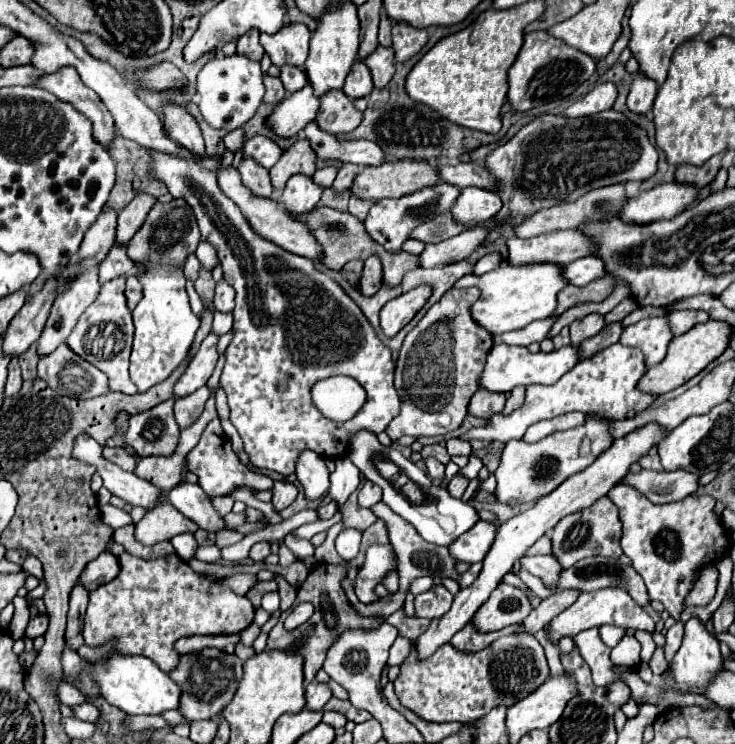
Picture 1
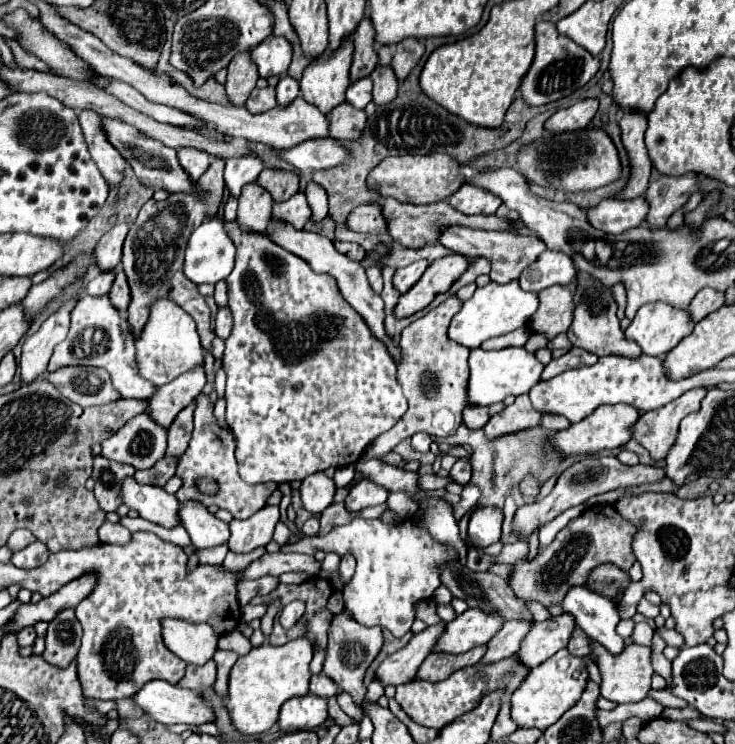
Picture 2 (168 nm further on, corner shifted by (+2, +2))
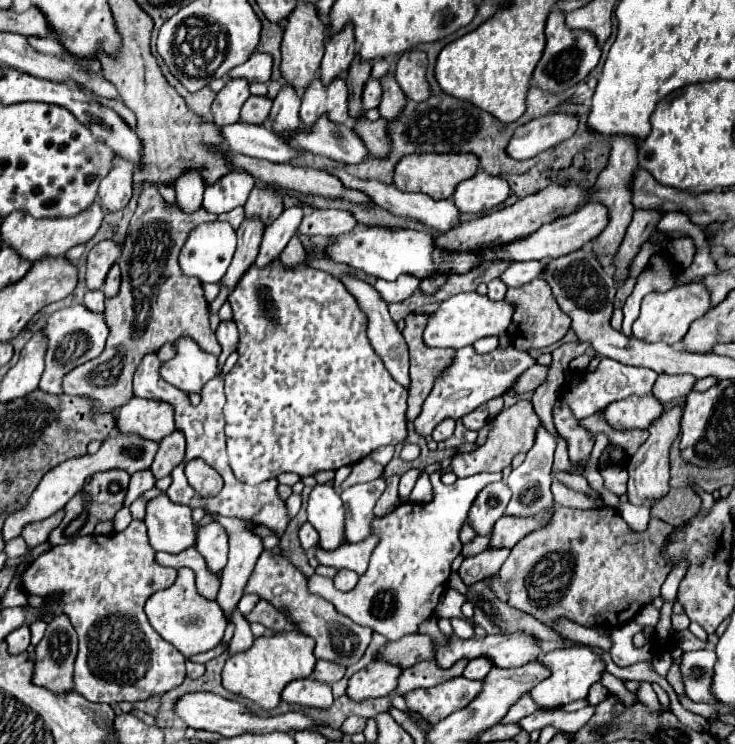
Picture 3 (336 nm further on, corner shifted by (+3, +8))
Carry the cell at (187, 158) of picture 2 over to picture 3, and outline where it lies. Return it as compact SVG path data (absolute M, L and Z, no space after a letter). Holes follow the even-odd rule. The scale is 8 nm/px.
M184 171L176 183L176 201L180 207L184 207L184 211L196 211L196 207L202 205L202 193L206 189L206 183L202 179L202 171Z

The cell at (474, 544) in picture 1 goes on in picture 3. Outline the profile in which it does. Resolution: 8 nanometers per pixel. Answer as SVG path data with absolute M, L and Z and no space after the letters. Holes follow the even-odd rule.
M502 481L490 483L480 491L476 501L472 503L468 511L468 525L478 535L490 535L494 523L504 515L508 501L510 501L508 487Z

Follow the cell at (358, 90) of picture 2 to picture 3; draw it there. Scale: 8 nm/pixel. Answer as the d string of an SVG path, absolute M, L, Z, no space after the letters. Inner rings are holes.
M368 79L368 83L364 85L364 91L362 91L362 105L364 109L374 109L378 107L380 103L380 95L382 95L382 87L376 79Z

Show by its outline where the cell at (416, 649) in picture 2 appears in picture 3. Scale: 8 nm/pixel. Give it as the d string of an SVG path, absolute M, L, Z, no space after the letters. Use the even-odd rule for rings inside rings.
M376 659L368 667L352 675L348 683L348 695L354 701L362 701L368 697L386 697L396 689L400 673L400 665Z

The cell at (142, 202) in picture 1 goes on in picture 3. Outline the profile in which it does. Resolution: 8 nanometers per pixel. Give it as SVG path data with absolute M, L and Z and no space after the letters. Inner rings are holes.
M104 239L92 247L92 251L88 253L88 263L86 263L88 289L102 289L106 273L120 257L120 251L122 251L122 245L116 243L114 239Z

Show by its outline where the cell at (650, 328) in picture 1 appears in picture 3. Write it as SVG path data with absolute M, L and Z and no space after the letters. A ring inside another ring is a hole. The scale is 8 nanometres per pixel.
M694 281L690 285L682 285L666 293L650 293L642 299L640 317L632 325L632 333L648 343L666 341L668 345L674 345L682 339L682 335L688 331L692 321L700 319L708 309L710 309L710 299L702 281Z

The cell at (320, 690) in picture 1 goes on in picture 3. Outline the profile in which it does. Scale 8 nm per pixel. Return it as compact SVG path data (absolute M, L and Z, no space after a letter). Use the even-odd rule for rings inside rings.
M316 661L316 667L312 671L312 679L326 683L326 685L334 685L344 677L344 667L336 665L336 663L328 663L328 661Z

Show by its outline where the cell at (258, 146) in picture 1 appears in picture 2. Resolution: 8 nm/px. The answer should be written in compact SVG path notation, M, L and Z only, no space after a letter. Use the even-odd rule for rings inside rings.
M241 157L241 159L229 159L225 163L225 187L231 197L239 199L241 189L253 181L257 181L259 173L263 171L263 163L259 157Z

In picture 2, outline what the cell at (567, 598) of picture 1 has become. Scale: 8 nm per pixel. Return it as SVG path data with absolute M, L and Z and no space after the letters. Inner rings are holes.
M507 621L499 633L487 643L487 651L481 659L481 663L493 663L493 661L503 661L505 657L511 657L517 649L525 633L529 631L531 623L529 621Z

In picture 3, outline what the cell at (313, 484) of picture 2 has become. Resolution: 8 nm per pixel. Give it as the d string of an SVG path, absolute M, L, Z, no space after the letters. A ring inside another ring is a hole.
M316 483L312 487L310 497L308 497L306 511L308 511L308 523L312 523L320 535L320 547L322 549L336 549L344 537L344 507L342 507L342 501L340 501L340 495L336 493L336 489L330 485Z

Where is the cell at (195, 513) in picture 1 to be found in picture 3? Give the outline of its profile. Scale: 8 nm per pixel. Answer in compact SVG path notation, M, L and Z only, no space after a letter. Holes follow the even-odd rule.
M218 523L198 527L196 549L206 559L208 569L212 573L218 573L220 569L224 569L224 563L228 561L228 533L226 533L226 529Z

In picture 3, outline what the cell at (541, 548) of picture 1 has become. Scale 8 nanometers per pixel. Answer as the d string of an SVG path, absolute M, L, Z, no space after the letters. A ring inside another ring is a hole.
M492 547L492 549L486 549L478 555L472 555L472 557L466 557L464 563L460 565L460 577L466 585L472 585L484 577L488 577L490 573L498 573L502 563L506 561L506 557L510 555L510 549L506 547Z

